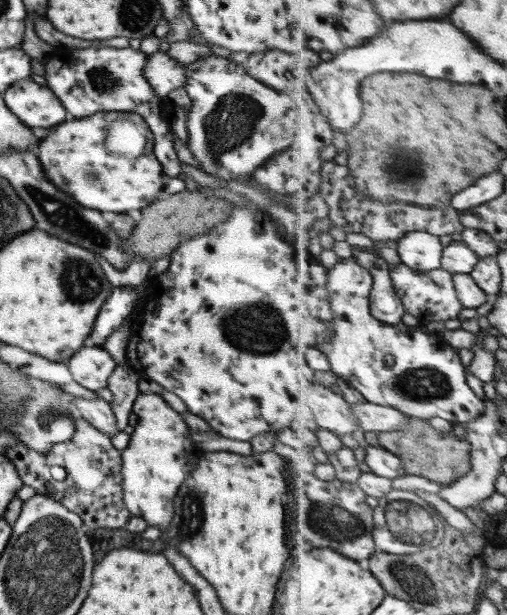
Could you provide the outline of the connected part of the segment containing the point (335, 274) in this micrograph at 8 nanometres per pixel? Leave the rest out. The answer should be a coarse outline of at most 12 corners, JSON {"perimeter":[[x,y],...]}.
{"perimeter":[[329,257],[318,362],[366,401],[466,424],[486,398],[443,336],[372,317]]}

